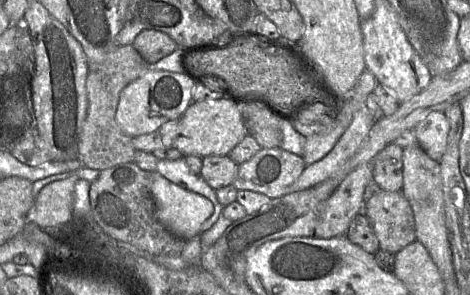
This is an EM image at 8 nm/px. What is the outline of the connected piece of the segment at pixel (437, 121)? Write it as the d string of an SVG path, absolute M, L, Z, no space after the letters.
M431 112L413 129L419 147L433 160L440 161L444 155L450 132L450 125L444 112Z

